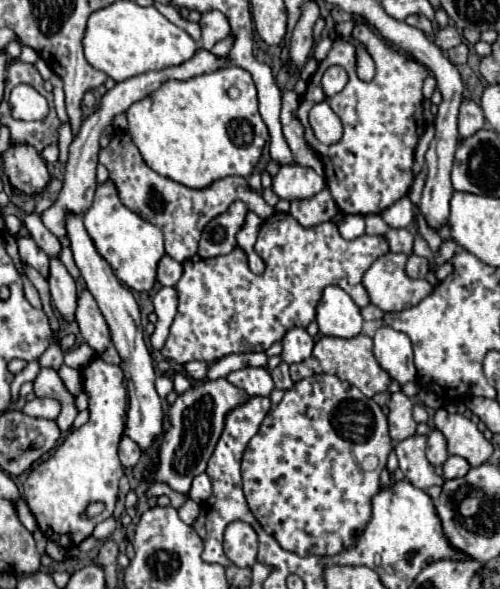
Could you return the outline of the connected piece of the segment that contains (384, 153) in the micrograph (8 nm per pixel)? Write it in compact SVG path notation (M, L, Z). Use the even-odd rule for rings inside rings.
M355 24L353 36L361 40L367 46L369 54L373 56L377 66L375 78L371 82L359 80L355 74L355 46L351 42L337 40L333 42L329 56L319 64L317 72L311 76L307 90L301 96L299 108L295 110L295 116L305 128L305 140L309 148L313 148L323 162L327 188L339 210L343 214L367 216L367 214L381 214L399 198L407 196L413 184L413 154L425 130L421 86L423 80L429 76L429 72L417 60L391 50L367 24ZM333 64L339 64L347 70L349 82L339 94L327 98L319 82L323 72ZM323 100L329 102L333 112L343 122L343 138L331 146L323 146L315 138L307 122L311 106Z

